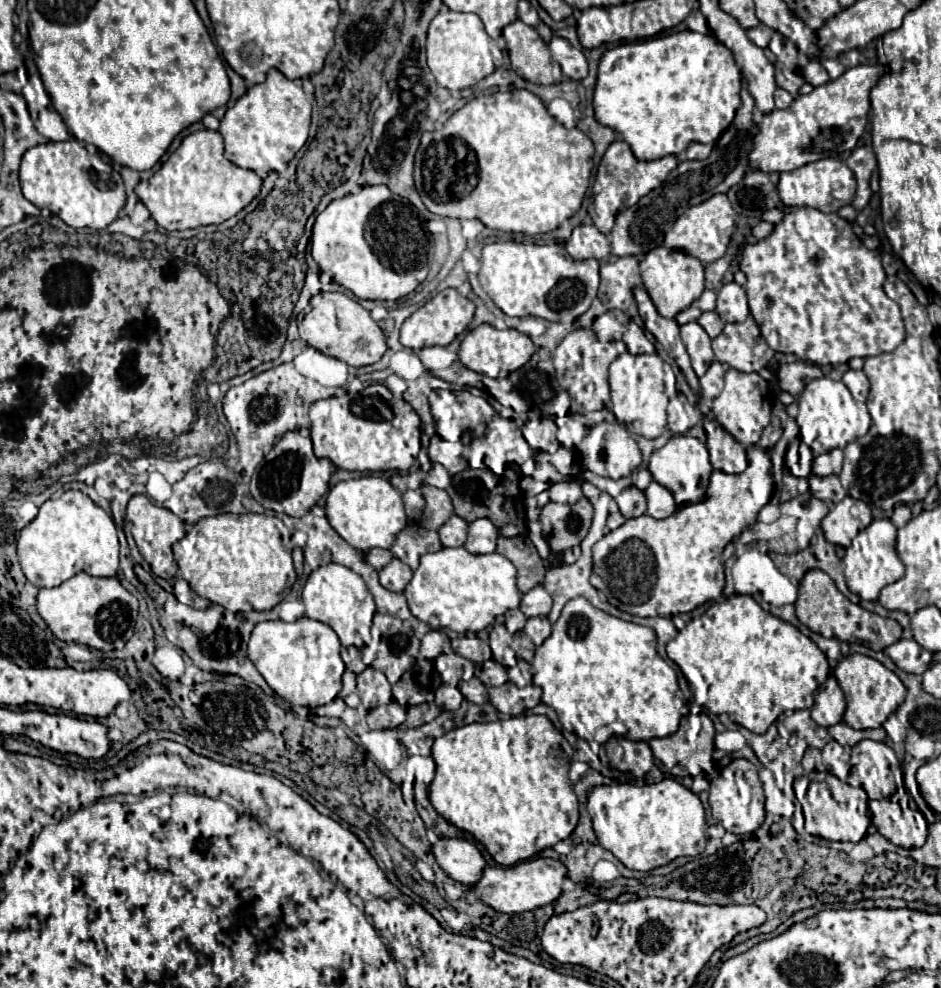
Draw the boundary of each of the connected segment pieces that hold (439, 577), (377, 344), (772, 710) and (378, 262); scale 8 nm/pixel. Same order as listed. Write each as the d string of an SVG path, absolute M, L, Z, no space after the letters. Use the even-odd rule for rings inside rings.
M441 548L439 552L421 556L421 564L413 572L413 578L403 590L403 594L415 618L429 624L433 630L449 628L459 634L479 632L491 626L499 614L505 614L511 608L519 608L519 602L521 602L521 592L515 586L515 566L505 556L497 552L475 556L475 554L469 554L465 548Z
M319 292L315 294L307 308L297 314L299 334L301 338L317 348L319 352L325 352L327 356L333 356L337 360L347 362L349 366L367 366L385 354L385 335L383 330L373 322L369 310L365 310L357 300L341 294L341 292Z
M733 594L723 602L713 604L703 616L691 620L669 644L667 656L685 674L693 698L699 706L713 714L729 714L729 718L753 734L765 734L767 728L785 710L811 708L813 692L829 678L825 654L805 634L789 622L765 612L751 596Z
M363 186L359 194L349 194L341 200L333 200L315 220L315 226L313 226L313 236L311 236L311 256L313 260L319 264L321 270L329 272L333 276L333 280L341 286L345 286L347 290L351 290L359 300L397 300L397 298L403 298L407 294L411 294L427 276L429 272L429 232L425 230L423 226L423 220L419 216L419 210L405 198L401 196L395 196L391 194L391 190L387 186Z

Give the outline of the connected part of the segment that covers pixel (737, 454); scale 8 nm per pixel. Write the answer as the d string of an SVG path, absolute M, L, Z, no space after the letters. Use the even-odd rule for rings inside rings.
M707 422L705 432L707 432L707 450L713 468L725 474L745 472L747 468L745 448L739 442L735 442L733 436L729 436L729 432L721 430L717 422Z

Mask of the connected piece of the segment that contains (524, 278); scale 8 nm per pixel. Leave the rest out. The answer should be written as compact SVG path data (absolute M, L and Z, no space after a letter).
M495 242L483 248L481 270L479 270L481 288L489 294L497 308L507 316L539 316L551 322L573 322L585 314L597 296L599 288L599 262L597 260L573 260L565 256L561 244L517 244L517 242Z

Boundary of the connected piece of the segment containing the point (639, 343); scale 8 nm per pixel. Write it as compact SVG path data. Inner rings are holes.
M629 322L623 334L623 342L627 344L627 350L631 354L655 354L655 346L647 340L645 332L635 322Z

